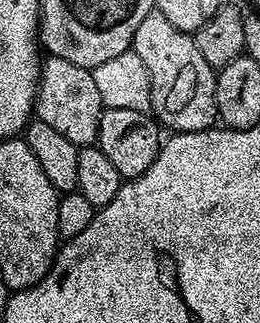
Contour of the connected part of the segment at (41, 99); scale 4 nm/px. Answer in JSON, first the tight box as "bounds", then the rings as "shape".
{"bounds":[33,56,104,147],"shape":[[[52,56],[42,62],[39,89],[33,106],[38,120],[56,129],[74,145],[82,147],[92,145],[98,140],[100,115],[103,114],[104,108],[92,70],[77,67],[75,63]]]}

